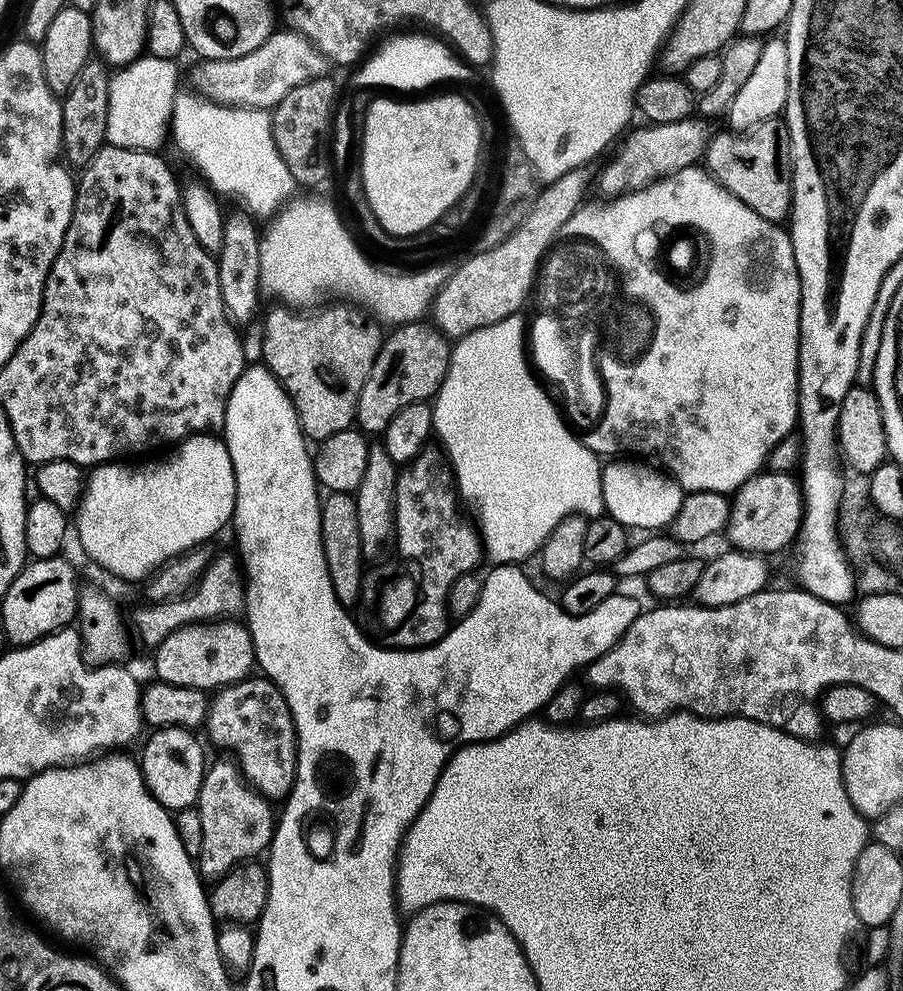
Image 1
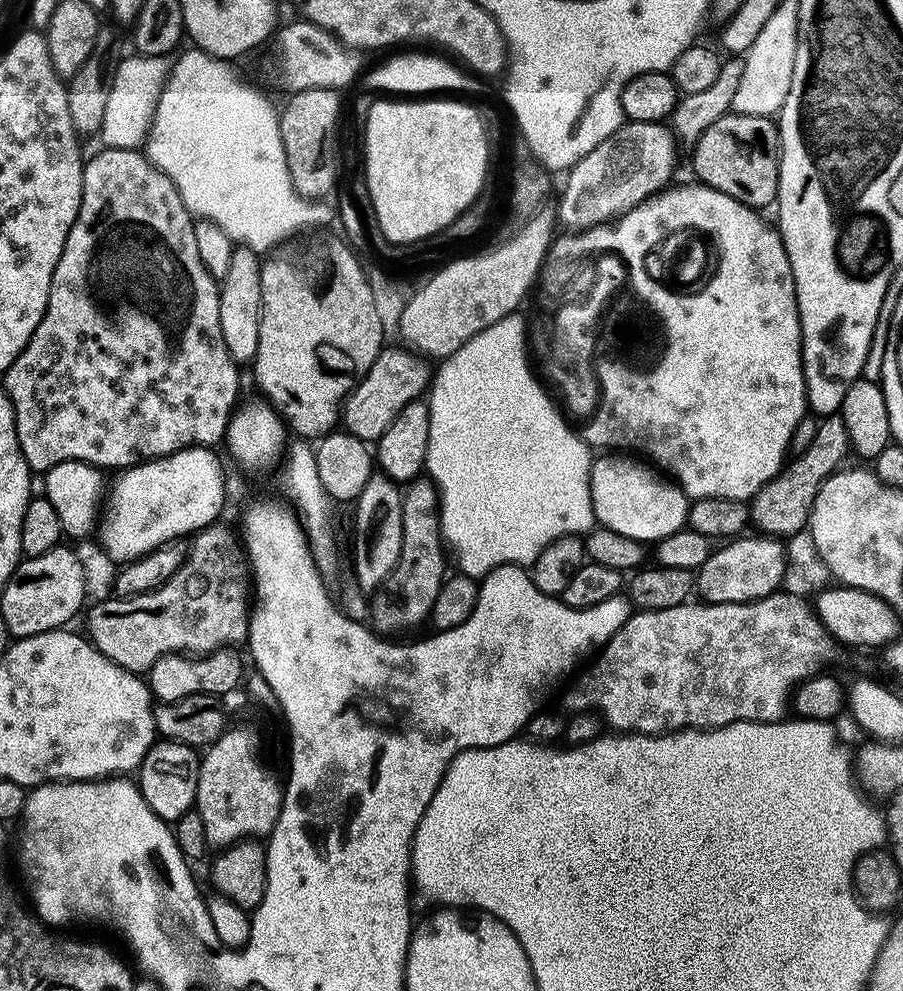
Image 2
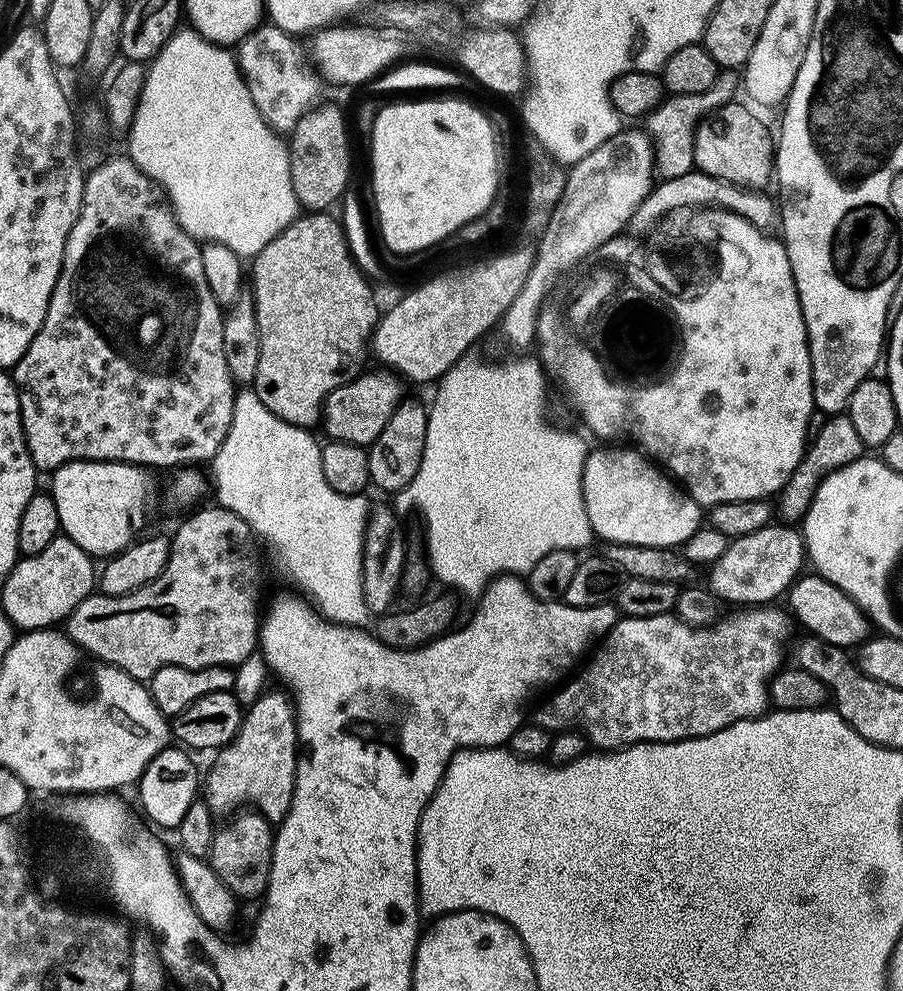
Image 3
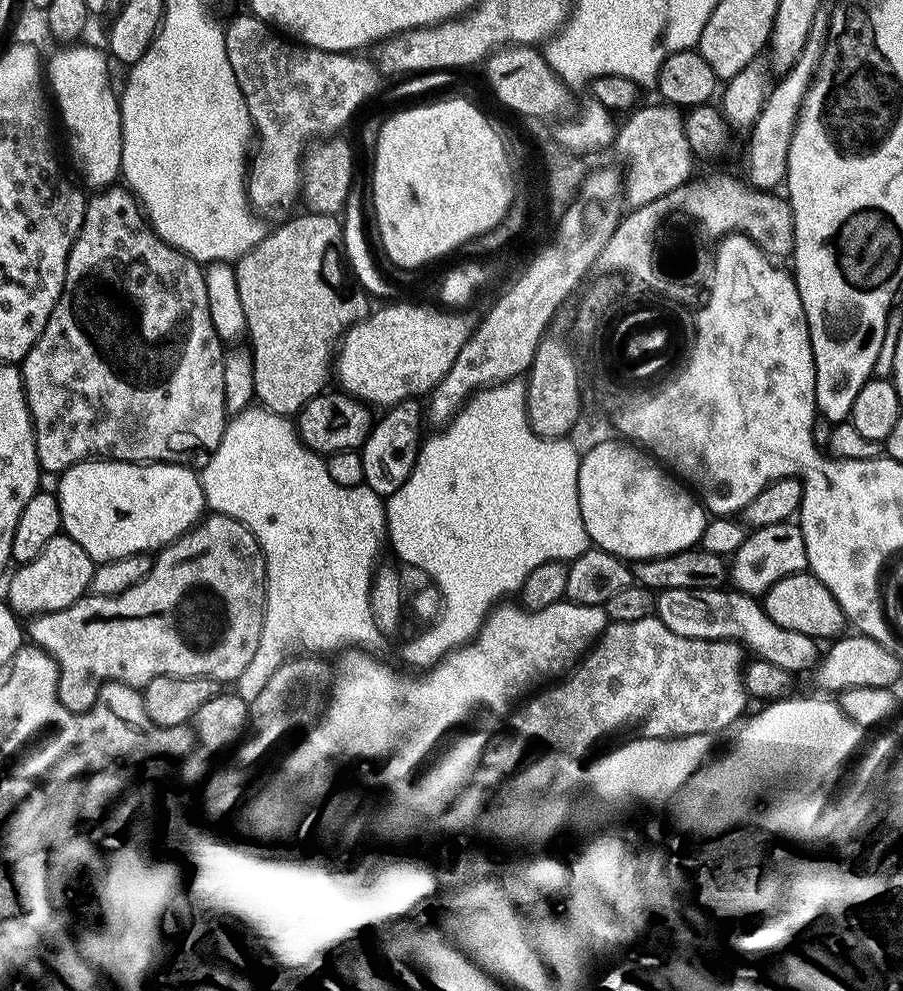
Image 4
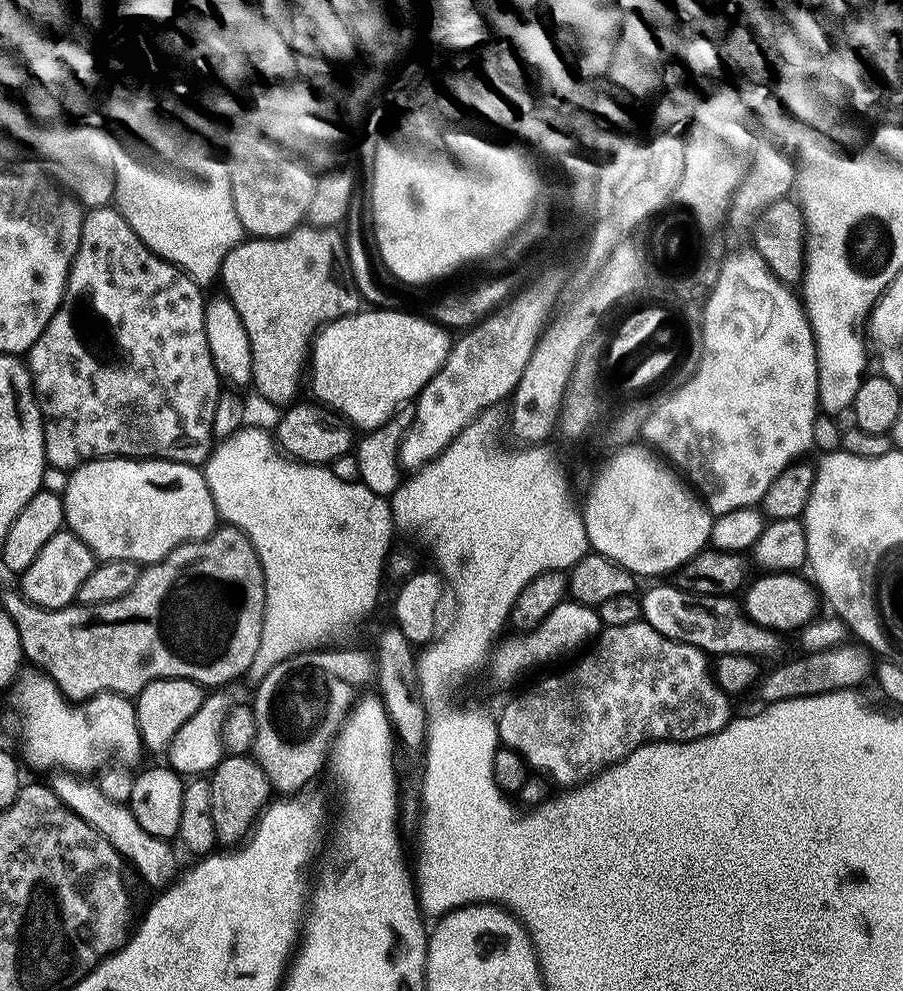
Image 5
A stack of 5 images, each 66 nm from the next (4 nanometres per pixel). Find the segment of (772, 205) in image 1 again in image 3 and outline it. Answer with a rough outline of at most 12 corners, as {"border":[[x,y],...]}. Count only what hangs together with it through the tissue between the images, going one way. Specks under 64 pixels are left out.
{"border":[[751,107],[699,129],[695,167],[743,189],[774,176],[773,133]]}

